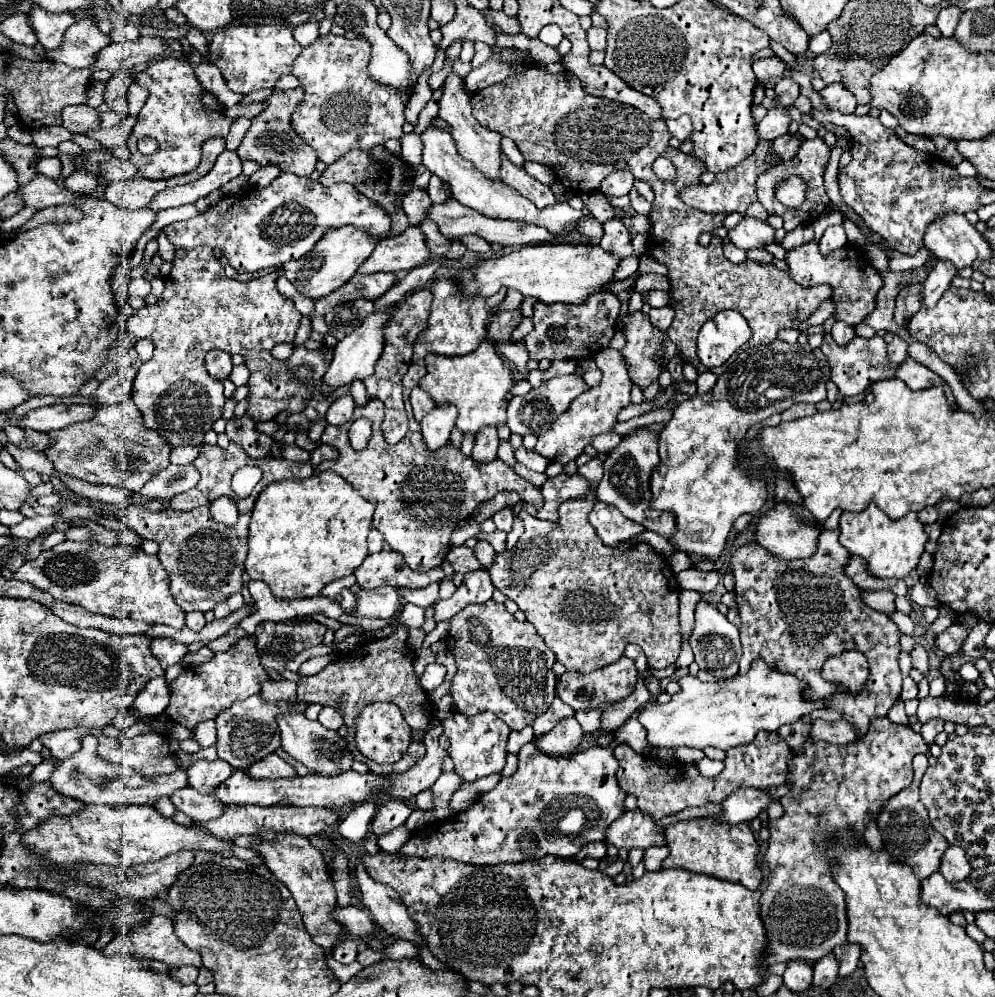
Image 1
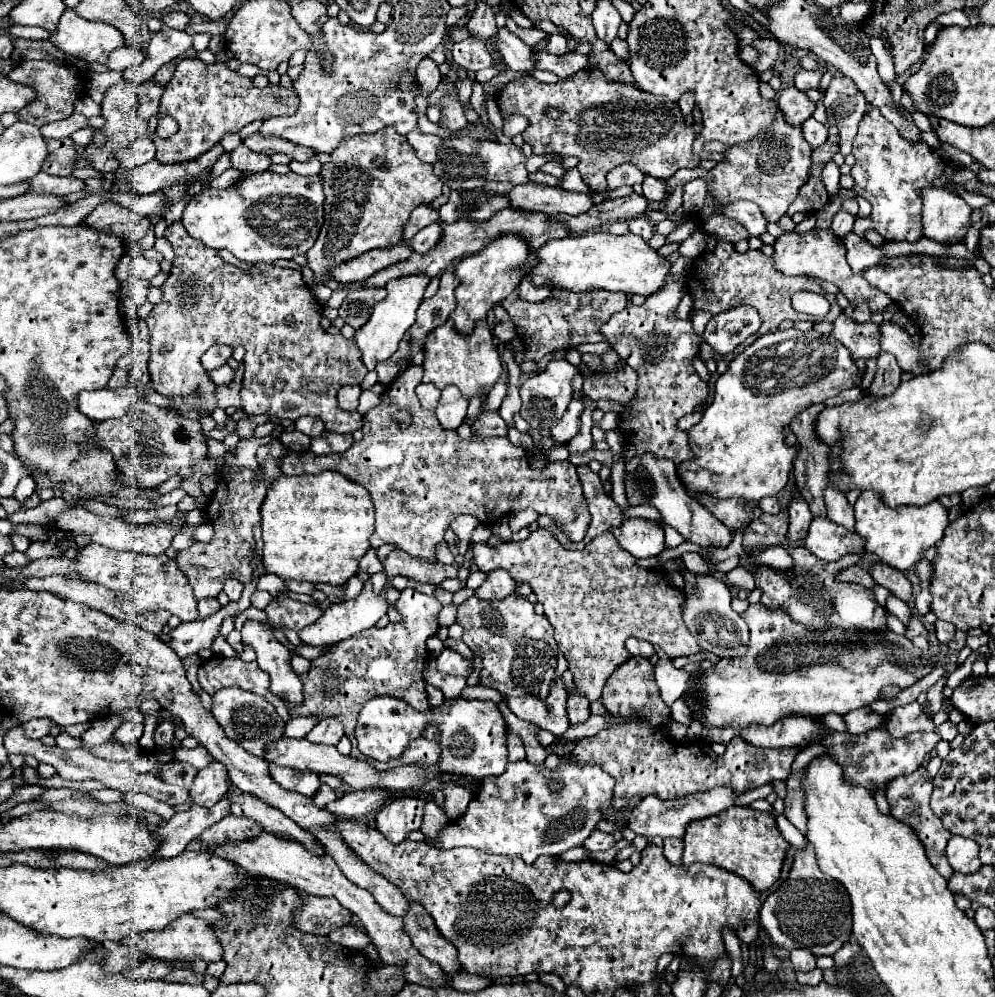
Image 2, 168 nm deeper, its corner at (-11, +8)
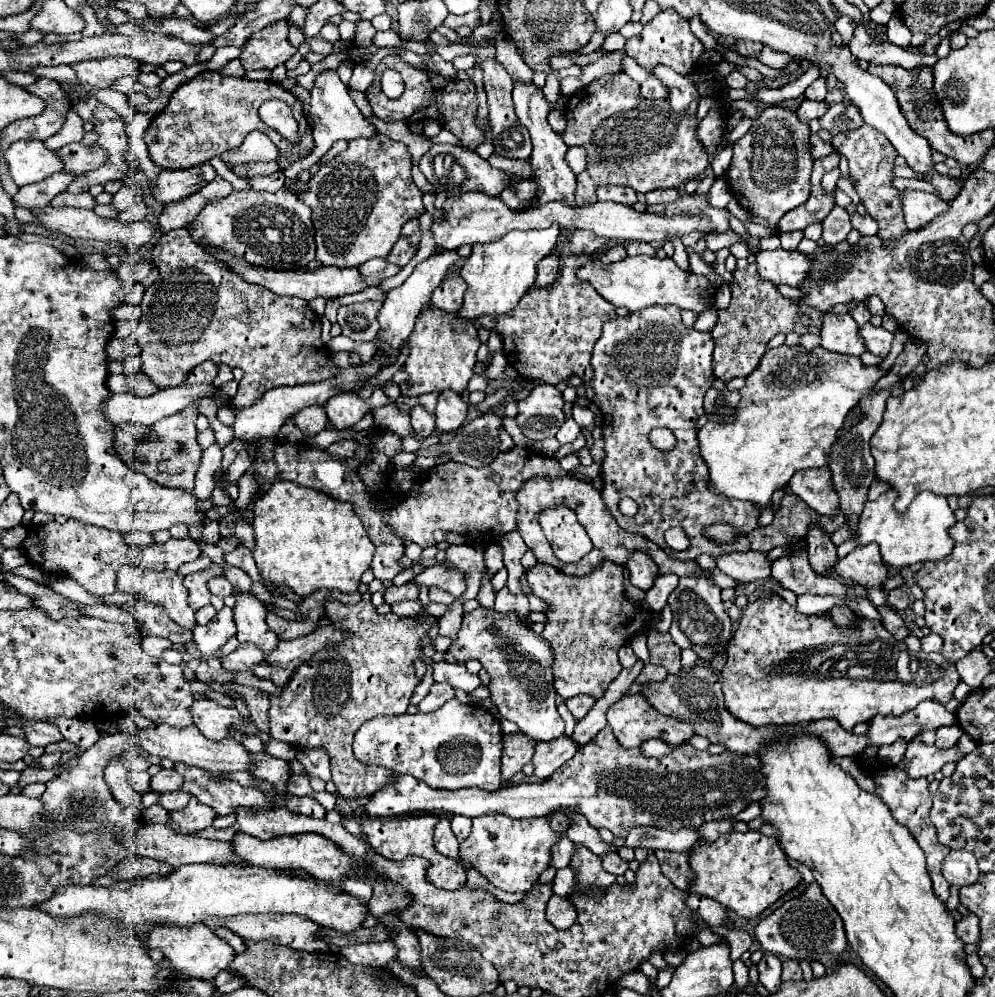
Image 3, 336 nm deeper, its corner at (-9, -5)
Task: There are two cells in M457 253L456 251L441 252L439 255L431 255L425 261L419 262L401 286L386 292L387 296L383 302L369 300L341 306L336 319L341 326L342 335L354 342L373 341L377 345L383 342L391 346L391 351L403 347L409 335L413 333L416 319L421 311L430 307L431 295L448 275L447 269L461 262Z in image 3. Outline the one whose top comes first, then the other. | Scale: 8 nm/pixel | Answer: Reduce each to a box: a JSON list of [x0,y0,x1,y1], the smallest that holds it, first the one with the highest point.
[[375,251,461,350],[336,301,382,342]]

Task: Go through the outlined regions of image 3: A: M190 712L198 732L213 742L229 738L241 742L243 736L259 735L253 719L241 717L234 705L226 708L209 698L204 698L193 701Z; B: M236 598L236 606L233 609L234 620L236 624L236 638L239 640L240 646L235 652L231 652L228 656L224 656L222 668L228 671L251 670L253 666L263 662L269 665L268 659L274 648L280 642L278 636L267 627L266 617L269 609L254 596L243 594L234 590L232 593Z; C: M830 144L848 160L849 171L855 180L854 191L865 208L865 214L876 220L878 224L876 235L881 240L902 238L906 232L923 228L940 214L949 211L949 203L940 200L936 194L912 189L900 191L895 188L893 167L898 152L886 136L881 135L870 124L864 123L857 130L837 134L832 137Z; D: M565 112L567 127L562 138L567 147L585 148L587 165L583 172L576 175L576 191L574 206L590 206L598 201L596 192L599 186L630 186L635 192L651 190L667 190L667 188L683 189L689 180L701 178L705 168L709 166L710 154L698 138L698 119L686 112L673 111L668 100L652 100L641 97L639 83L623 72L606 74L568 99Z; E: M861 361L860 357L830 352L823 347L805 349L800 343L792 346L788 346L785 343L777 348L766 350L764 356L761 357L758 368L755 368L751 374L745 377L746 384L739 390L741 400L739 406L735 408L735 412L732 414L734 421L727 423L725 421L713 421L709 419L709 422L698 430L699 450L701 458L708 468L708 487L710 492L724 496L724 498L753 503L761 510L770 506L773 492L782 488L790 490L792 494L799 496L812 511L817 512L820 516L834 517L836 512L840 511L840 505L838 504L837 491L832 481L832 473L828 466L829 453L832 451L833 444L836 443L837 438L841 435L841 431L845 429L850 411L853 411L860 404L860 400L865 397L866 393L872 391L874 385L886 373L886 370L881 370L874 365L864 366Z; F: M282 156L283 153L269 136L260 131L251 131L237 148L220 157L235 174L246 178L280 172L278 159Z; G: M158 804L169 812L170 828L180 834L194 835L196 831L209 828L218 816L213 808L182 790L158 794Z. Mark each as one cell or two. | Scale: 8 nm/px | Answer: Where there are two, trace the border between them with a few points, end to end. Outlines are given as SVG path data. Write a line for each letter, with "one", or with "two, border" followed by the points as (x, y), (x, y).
A: one
B: two, border (240, 644), (243, 642), (252, 643), (263, 654), (262, 661)
C: two, border (901, 191), (901, 210), (904, 222), (909, 230)
D: one
E: two, border (827, 465), (809, 466), (799, 469), (788, 482), (787, 486), (789, 489)
F: two, border (277, 161), (244, 162), (231, 168)
G: two, border (192, 797), (182, 808), (169, 813)

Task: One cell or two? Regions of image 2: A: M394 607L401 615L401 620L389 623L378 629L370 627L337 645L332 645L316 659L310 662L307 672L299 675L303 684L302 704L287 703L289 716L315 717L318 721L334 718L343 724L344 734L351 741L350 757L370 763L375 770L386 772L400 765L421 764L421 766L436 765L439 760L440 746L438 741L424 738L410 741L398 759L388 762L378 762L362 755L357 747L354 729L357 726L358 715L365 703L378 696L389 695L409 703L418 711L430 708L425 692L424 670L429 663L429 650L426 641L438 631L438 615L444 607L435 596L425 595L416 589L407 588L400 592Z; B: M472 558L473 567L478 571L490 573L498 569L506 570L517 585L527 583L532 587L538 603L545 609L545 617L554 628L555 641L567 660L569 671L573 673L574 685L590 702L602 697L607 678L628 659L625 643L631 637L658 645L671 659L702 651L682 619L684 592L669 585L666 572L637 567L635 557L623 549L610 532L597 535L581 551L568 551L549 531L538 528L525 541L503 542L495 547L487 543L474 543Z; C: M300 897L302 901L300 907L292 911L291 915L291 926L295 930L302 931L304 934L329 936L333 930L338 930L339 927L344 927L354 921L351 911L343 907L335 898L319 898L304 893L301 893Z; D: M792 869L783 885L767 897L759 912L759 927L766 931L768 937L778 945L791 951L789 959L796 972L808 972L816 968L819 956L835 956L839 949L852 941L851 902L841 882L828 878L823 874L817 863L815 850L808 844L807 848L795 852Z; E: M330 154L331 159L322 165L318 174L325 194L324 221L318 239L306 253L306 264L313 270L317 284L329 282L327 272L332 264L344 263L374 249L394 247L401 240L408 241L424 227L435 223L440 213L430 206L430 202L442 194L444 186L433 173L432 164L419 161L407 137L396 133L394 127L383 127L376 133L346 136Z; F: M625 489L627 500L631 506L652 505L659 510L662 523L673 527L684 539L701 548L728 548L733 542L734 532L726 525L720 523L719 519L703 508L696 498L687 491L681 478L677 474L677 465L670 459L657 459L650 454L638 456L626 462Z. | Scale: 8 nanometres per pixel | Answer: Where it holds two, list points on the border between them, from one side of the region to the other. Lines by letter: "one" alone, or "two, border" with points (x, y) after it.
A: one
B: one
C: one
D: two, border (790, 950), (797, 947), (807, 949), (815, 958)
E: two, border (429, 204), (419, 205), (410, 213), (409, 218), (402, 227), (402, 239)
F: one

